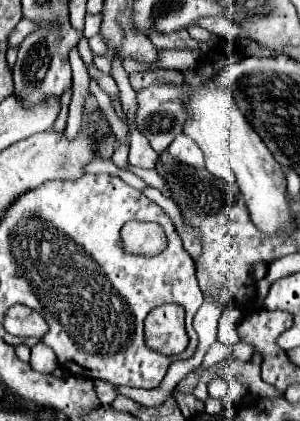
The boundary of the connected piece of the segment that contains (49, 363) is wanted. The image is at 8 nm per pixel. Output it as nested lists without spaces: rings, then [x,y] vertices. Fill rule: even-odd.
[[[38,343],[32,347],[32,357],[30,357],[30,367],[38,373],[52,373],[58,367],[56,355],[52,349],[48,349],[48,345]]]

